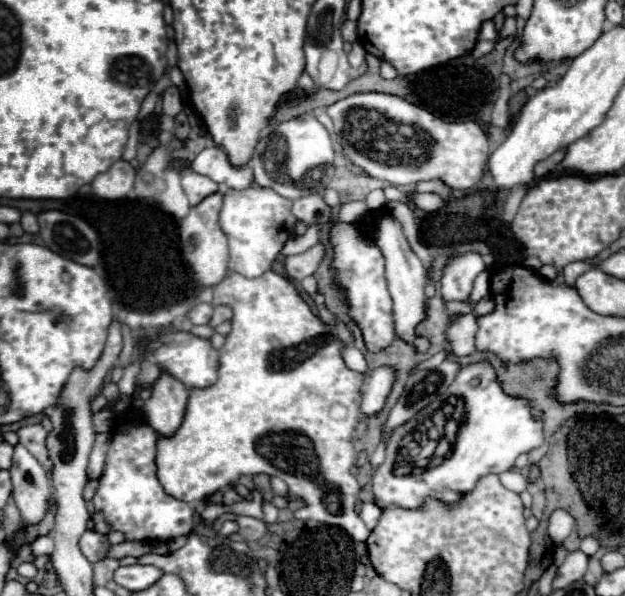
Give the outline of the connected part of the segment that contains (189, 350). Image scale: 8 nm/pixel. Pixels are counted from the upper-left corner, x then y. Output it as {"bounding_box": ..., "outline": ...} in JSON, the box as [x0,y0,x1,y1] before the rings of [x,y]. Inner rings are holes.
{"bounding_box":[137,331,219,397],"outline":[[[163,331],[159,337],[163,341],[163,347],[153,351],[143,361],[143,369],[141,369],[139,377],[137,377],[137,383],[143,385],[141,397],[149,395],[149,387],[157,379],[161,369],[167,369],[169,373],[173,373],[187,389],[191,389],[191,387],[207,387],[207,385],[213,385],[217,381],[217,357],[219,355],[217,355],[217,349],[213,349],[209,341],[193,337],[191,333],[185,333],[185,331],[181,331],[181,333]]]}

